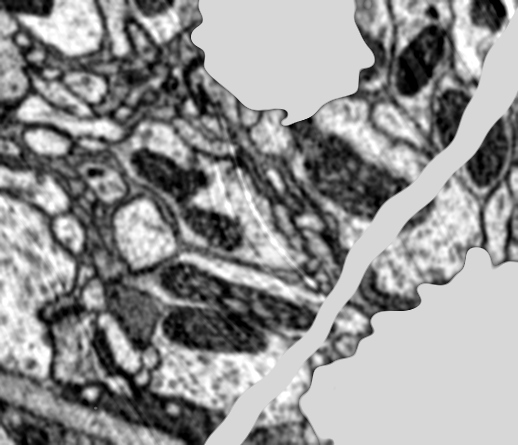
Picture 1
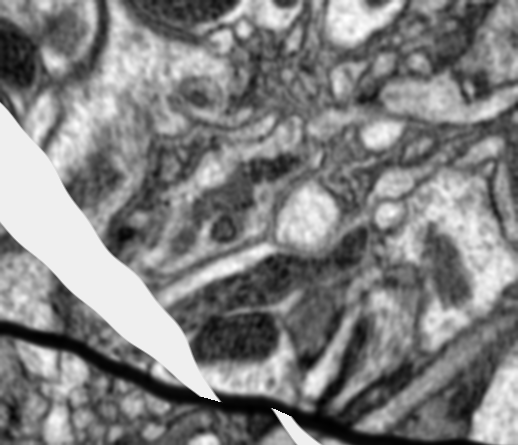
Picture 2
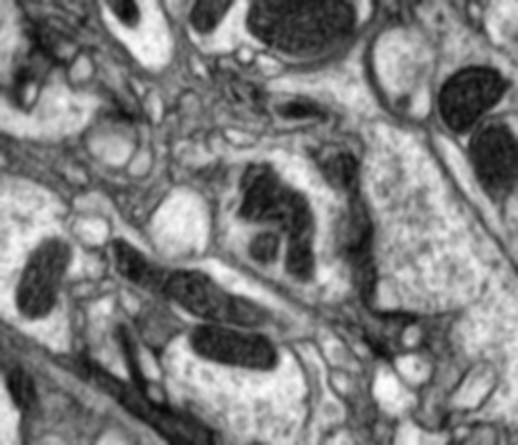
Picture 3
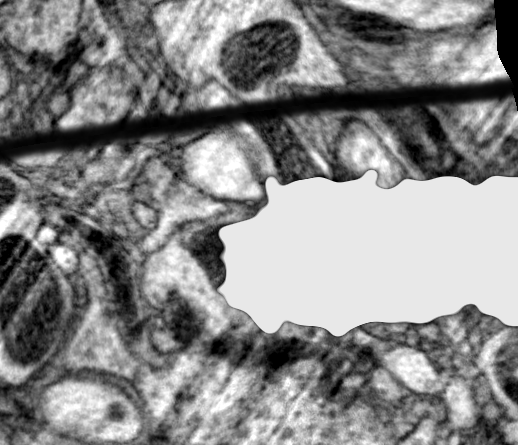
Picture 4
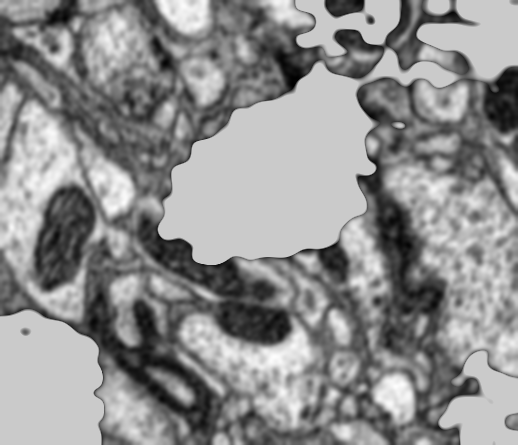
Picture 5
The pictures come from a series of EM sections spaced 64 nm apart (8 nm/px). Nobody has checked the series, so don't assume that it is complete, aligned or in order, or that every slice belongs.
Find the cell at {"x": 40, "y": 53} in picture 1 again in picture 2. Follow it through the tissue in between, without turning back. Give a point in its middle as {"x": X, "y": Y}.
{"x": 411, "y": 30}

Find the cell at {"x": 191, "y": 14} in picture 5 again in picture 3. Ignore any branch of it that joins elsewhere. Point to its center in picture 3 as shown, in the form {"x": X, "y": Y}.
{"x": 131, "y": 14}

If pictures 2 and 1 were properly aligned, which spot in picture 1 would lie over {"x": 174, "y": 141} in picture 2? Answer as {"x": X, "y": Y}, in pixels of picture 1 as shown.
{"x": 274, "y": 150}

